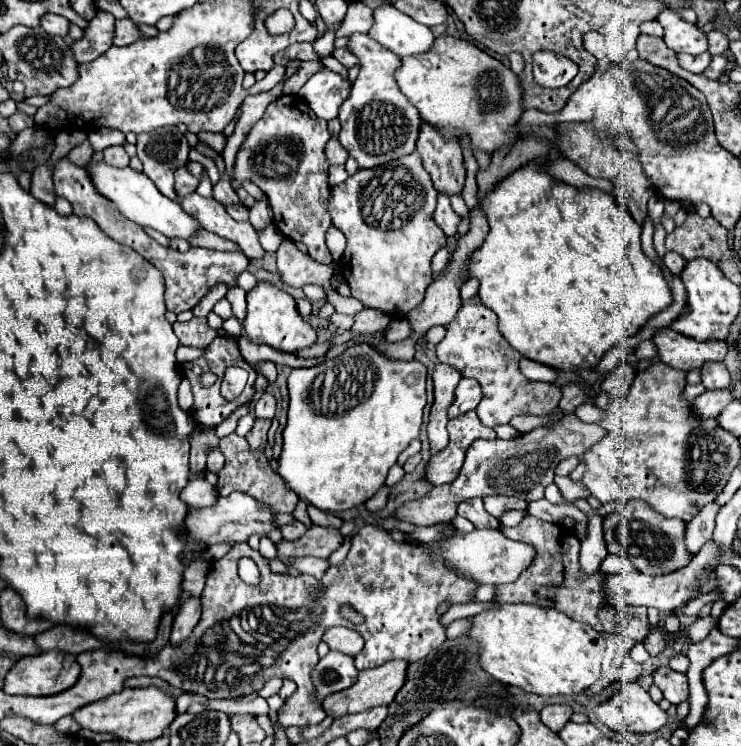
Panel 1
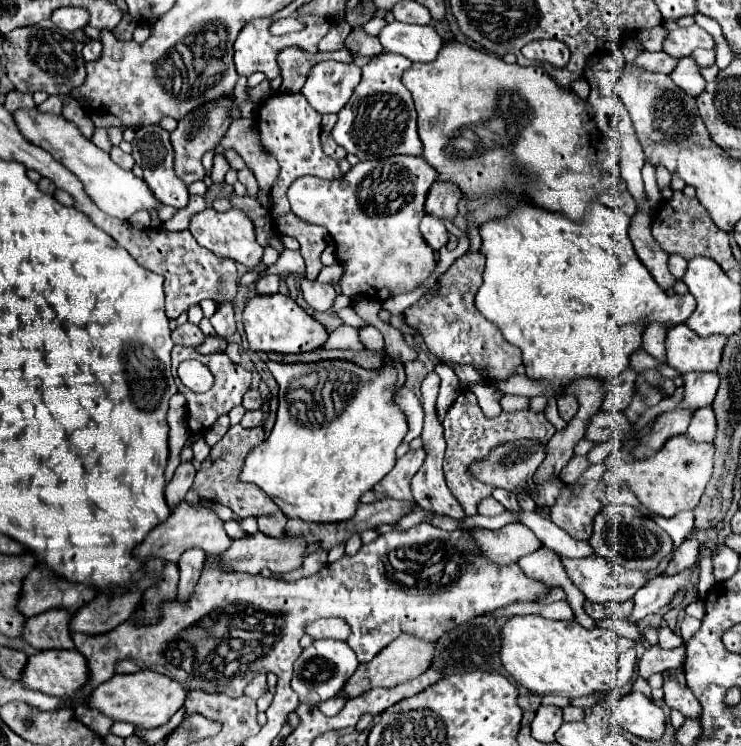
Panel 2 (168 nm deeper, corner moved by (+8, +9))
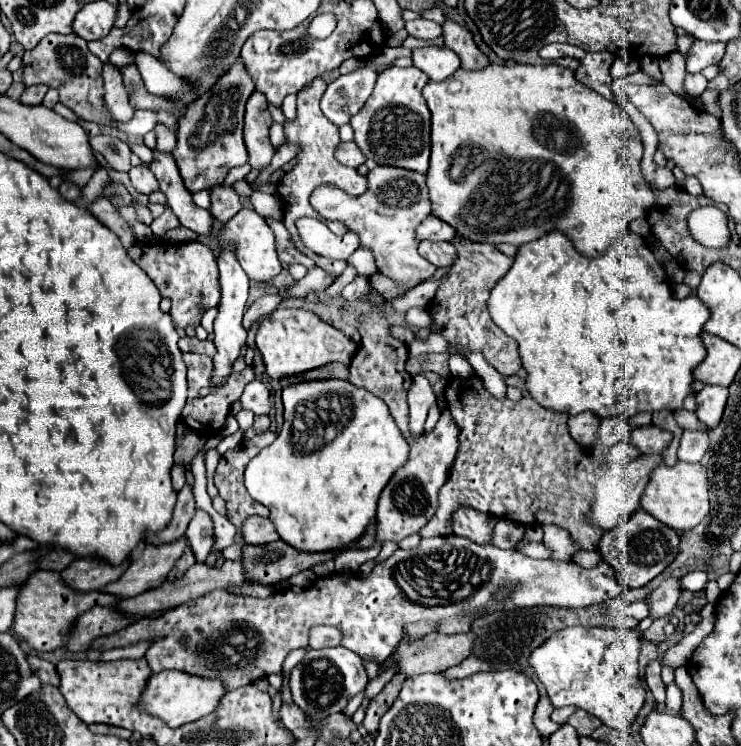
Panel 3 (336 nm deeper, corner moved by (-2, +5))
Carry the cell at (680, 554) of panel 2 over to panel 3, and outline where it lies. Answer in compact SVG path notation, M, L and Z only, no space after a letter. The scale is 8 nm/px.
M669 577L667 581L663 581L651 595L649 613L653 615L653 619L659 619L659 617L671 613L675 609L675 605L677 605L679 595L681 595L679 577Z

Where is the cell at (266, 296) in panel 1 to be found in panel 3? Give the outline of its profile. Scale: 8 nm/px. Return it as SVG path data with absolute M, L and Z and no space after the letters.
M275 309L269 317L263 317L255 335L257 349L263 357L265 371L269 377L279 379L283 375L297 375L331 361L351 363L357 345L339 329L321 321L315 313L305 309Z

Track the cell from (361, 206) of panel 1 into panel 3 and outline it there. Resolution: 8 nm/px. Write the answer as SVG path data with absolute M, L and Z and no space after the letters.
M375 167L373 171L369 171L367 183L369 183L369 189L363 195L357 195L357 197L353 197L349 193L343 193L335 185L321 185L311 193L311 199L309 199L311 207L323 219L339 221L347 227L347 231L359 235L361 247L365 247L373 253L377 271L383 273L385 277L393 279L397 285L411 289L411 287L427 281L429 277L433 277L437 267L419 255L419 251L417 251L419 239L417 239L417 233L415 233L419 221L423 221L423 217L427 217L431 213L431 199L429 199L429 189L427 189L427 183L425 183L425 175L417 173L417 171L409 171L409 169L399 169L399 167Z

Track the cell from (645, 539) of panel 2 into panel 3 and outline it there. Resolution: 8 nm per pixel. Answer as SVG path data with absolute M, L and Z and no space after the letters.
M637 511L623 525L617 525L615 529L607 531L597 549L601 557L615 569L619 581L627 585L627 589L635 589L645 587L651 579L655 579L673 563L679 551L679 535L649 513Z

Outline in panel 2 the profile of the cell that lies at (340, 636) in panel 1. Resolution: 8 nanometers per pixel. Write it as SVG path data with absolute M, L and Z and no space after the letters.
M319 619L305 627L305 633L313 639L339 639L345 641L351 635L349 625L343 619Z

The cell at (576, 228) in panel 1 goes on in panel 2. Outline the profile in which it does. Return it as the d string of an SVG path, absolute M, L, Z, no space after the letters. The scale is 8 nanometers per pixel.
M517 199L509 217L489 221L481 227L481 253L485 255L487 265L475 305L501 329L503 337L511 345L521 349L529 379L543 381L553 391L563 391L583 377L593 377L613 385L629 367L631 353L643 347L643 333L651 323L659 323L667 331L691 317L695 297L685 293L671 299L655 283L647 267L639 261L627 235L629 221L631 217L625 213L609 209L603 203L595 203L583 223L573 223L559 213L551 213Z

